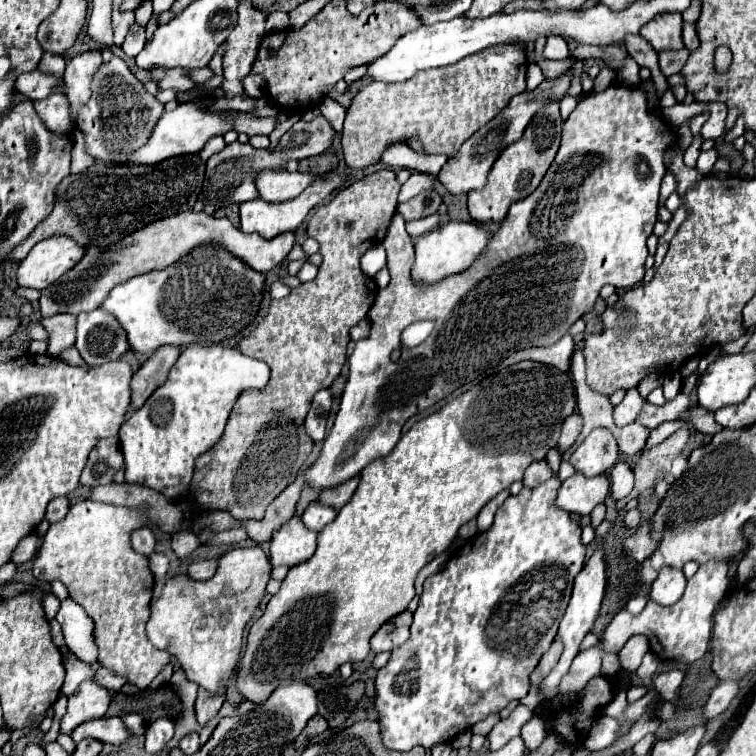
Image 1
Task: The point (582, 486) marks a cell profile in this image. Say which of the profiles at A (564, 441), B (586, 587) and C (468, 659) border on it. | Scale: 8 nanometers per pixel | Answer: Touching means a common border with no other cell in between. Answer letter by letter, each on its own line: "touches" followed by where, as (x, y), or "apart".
A: apart
B: apart
C: touches (555, 501)

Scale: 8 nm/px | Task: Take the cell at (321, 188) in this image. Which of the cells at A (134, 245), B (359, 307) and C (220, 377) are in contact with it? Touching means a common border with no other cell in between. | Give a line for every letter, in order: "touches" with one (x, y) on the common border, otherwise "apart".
A: touches (262, 236)
B: touches (321, 203)
C: apart

